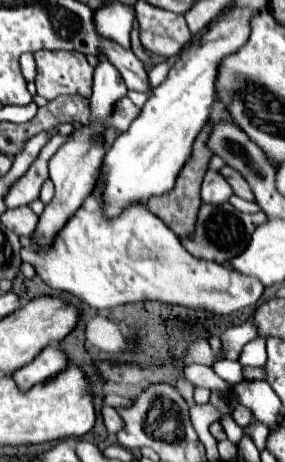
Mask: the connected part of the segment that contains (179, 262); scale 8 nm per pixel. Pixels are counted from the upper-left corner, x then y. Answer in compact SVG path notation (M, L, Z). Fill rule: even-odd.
M89 195L69 223L59 231L47 251L35 251L31 237L21 237L21 259L37 269L37 275L57 293L75 295L95 309L153 299L189 309L203 309L215 315L231 315L245 307L255 307L263 285L243 277L219 263L203 261L187 253L179 237L145 209L135 205L119 219L107 221L99 213L97 195Z

